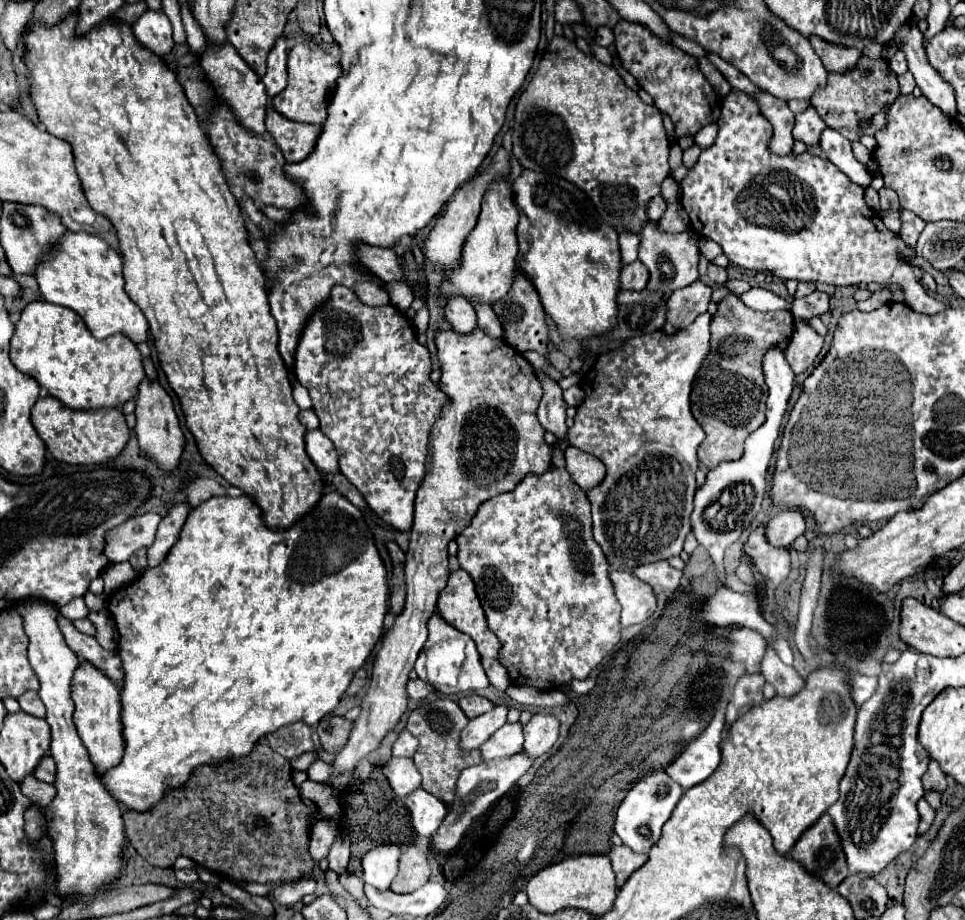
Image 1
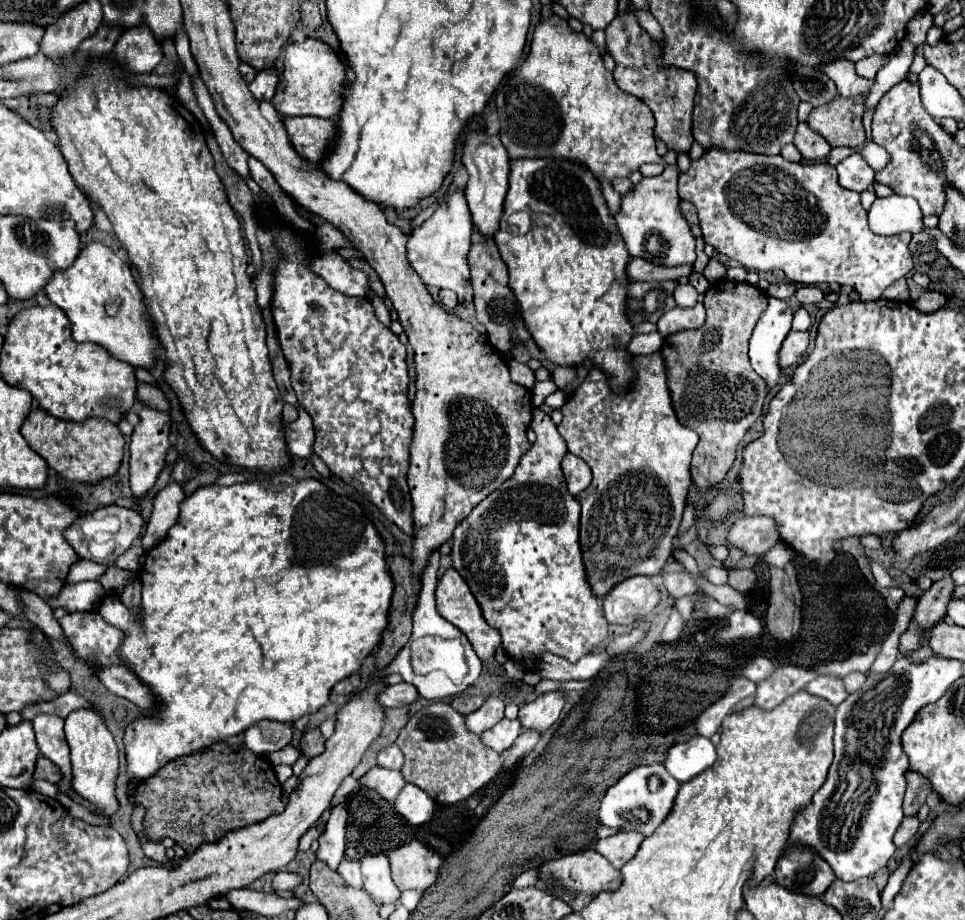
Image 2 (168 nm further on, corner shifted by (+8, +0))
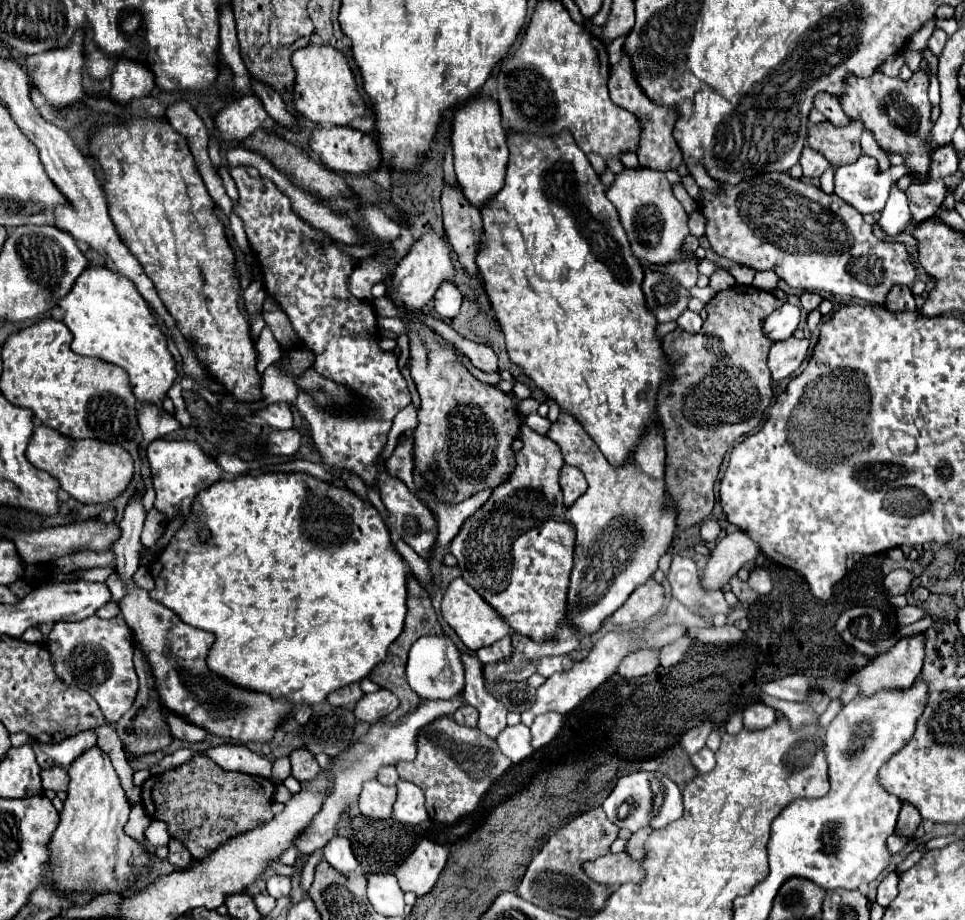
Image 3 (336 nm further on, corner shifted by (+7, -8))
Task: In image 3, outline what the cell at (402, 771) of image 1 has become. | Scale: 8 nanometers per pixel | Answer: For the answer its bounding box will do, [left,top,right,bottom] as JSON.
[359,780,397,818]

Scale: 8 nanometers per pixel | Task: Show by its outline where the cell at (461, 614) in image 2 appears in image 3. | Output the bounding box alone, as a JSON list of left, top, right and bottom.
[441,578,511,650]

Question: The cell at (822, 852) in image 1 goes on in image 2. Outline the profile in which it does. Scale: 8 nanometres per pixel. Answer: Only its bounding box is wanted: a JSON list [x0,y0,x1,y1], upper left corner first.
[774,846,836,896]

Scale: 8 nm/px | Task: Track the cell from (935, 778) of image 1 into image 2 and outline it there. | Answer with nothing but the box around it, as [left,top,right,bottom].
[904,772,930,816]

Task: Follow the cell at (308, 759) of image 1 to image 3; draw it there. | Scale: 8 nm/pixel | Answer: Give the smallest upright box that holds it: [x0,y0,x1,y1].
[271,758,291,782]

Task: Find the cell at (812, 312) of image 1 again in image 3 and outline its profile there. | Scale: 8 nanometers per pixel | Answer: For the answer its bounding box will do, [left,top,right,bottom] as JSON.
[801,292,823,312]

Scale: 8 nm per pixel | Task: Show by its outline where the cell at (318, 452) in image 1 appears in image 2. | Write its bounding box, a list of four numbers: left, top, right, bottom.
[284,406,314,458]

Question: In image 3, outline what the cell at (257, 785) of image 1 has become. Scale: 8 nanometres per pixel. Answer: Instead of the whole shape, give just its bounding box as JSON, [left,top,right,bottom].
[141,756,273,860]

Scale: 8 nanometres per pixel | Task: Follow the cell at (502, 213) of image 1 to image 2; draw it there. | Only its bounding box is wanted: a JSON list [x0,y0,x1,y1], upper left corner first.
[462,130,510,236]

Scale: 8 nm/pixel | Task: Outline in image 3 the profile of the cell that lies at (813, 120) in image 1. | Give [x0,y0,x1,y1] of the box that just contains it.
[799,146,831,178]

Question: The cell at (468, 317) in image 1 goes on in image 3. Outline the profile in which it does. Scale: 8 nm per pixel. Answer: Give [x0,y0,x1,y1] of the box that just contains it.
[435,282,463,318]

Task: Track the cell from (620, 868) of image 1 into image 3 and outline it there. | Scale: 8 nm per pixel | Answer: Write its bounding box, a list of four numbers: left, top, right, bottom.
[625,830,653,860]

